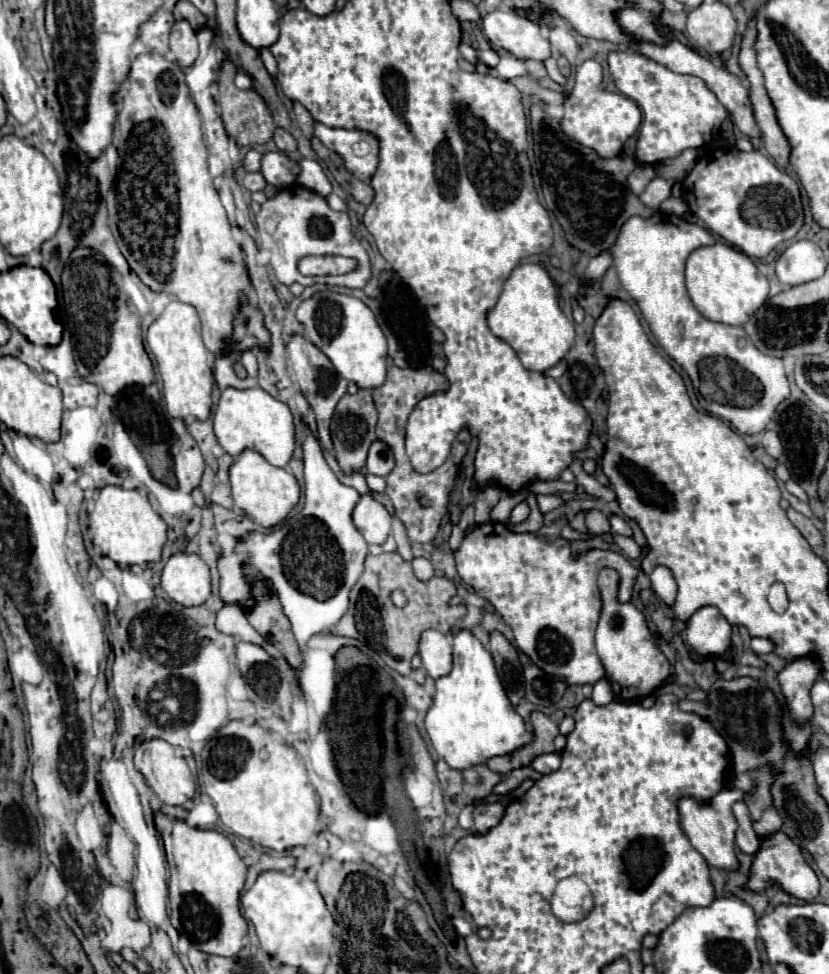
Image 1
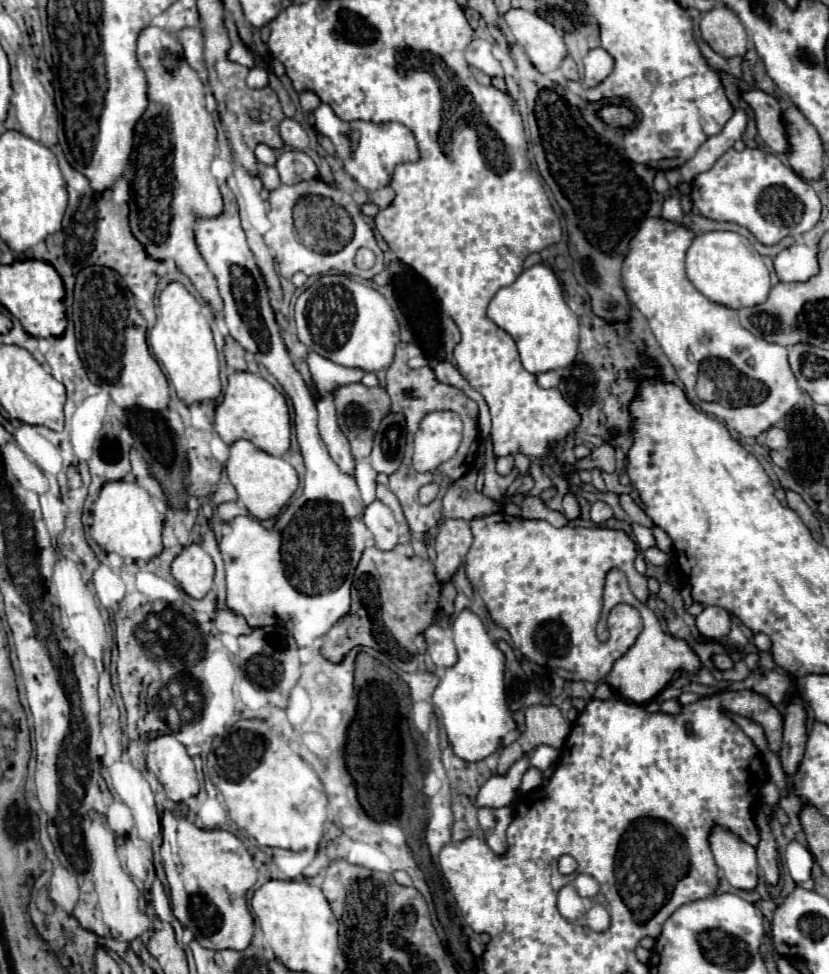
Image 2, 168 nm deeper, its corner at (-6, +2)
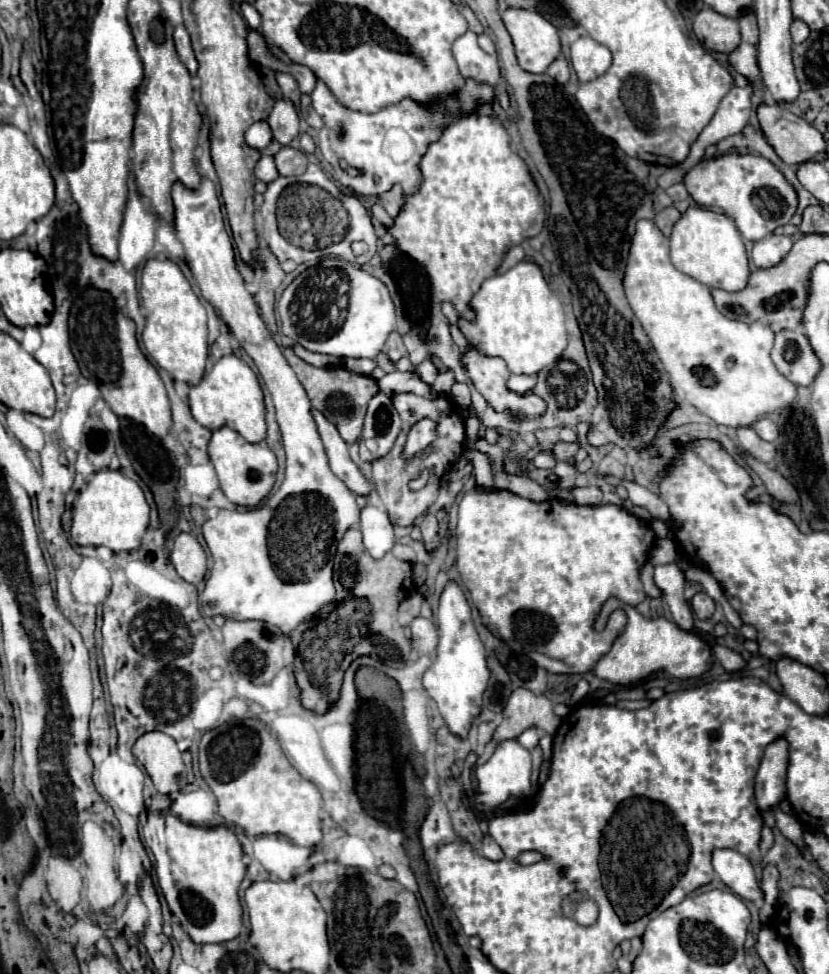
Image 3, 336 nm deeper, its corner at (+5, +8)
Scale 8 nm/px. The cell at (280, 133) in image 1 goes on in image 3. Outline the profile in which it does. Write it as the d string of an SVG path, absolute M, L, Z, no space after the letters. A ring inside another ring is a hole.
M278 99L274 109L270 111L268 123L272 127L274 139L280 145L288 145L294 137L298 137L298 111L292 101Z

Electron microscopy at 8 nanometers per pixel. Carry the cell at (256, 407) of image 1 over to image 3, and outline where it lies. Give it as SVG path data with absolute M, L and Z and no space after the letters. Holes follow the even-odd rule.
M234 355L218 359L212 365L212 369L202 377L202 381L190 387L188 407L192 417L210 431L216 431L220 427L230 427L250 443L260 443L266 439L262 389L258 385L254 371Z

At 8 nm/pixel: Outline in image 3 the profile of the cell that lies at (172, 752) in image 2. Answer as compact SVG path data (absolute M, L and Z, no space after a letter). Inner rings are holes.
M162 731L144 733L134 743L132 753L154 781L156 791L170 795L186 785L186 767L182 753L170 735Z

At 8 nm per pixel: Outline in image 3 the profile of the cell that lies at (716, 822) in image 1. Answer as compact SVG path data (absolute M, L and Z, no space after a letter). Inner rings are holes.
M716 849L712 855L714 871L720 879L742 899L752 901L756 907L762 905L762 889L754 875L750 861L734 849Z

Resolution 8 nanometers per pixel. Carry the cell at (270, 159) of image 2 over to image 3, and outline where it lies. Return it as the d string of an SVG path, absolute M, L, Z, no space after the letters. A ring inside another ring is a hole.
M256 121L248 131L246 131L246 143L254 149L264 149L272 141L270 125L266 121Z

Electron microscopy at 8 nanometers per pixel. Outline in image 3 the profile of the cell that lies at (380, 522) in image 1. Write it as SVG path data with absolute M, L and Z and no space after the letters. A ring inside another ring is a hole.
M366 505L360 517L360 531L364 535L364 547L374 557L384 557L396 543L394 525L388 519L388 513L378 505Z

